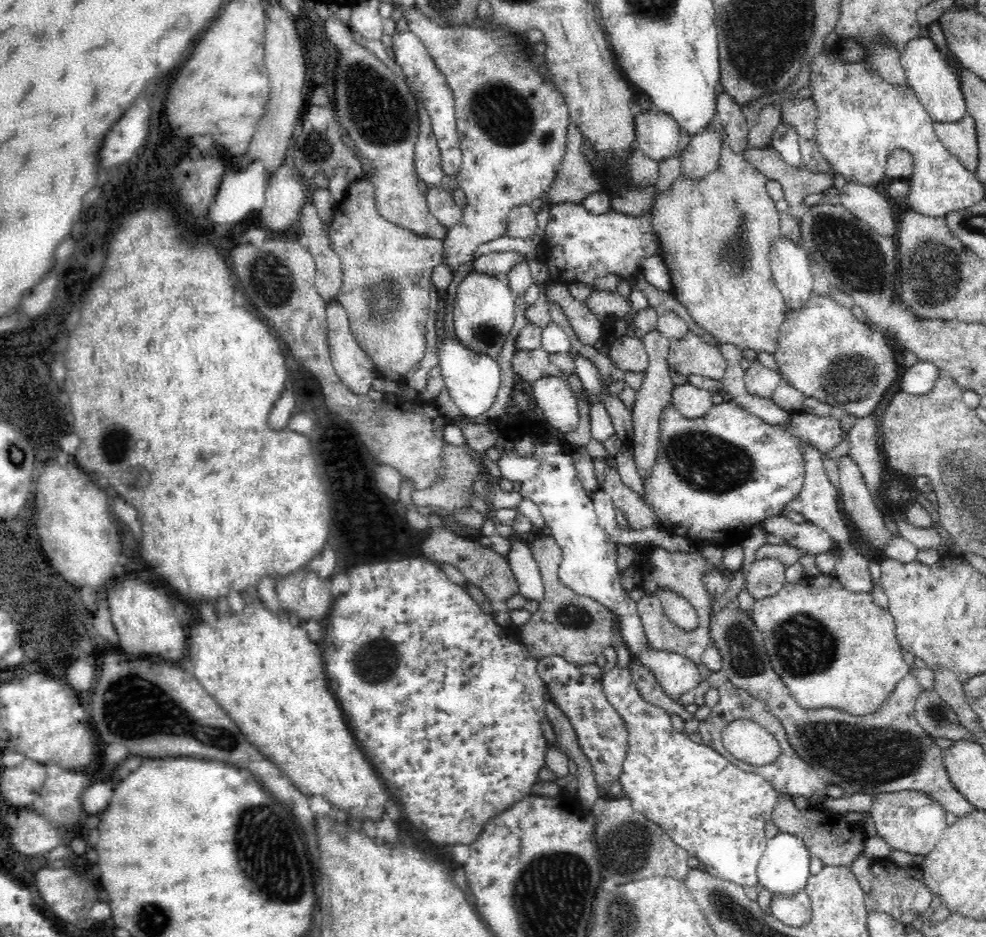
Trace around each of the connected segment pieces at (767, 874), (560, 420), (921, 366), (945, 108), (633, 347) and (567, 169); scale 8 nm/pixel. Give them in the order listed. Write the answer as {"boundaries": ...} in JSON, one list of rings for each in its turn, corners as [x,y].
{"boundaries":[[[[780,832],[778,836],[768,840],[768,846],[758,864],[758,888],[770,892],[770,896],[802,896],[808,892],[808,878],[810,878],[810,854],[802,842],[802,838]]],[[[540,376],[532,390],[552,428],[560,430],[562,434],[578,430],[578,400],[574,398],[568,382],[560,380],[558,376]]],[[[918,362],[904,370],[904,380],[900,380],[900,392],[912,394],[912,396],[924,396],[934,388],[940,376],[942,374],[938,366],[930,362]]],[[[916,38],[910,40],[906,50],[902,52],[902,66],[906,70],[906,84],[916,92],[916,96],[920,98],[920,104],[924,104],[924,108],[928,110],[928,114],[932,116],[932,120],[936,120],[936,124],[954,124],[964,120],[964,116],[968,116],[968,104],[962,92],[962,80],[958,74],[960,62],[956,56],[952,54],[942,54],[942,50],[936,46],[936,42],[932,38]]],[[[622,336],[610,344],[610,360],[612,364],[626,372],[646,372],[650,366],[650,358],[644,346],[642,338],[632,338],[632,336]]],[[[568,124],[568,142],[566,142],[566,156],[556,172],[552,188],[548,190],[550,204],[582,204],[594,192],[602,192],[604,184],[598,172],[594,172],[582,152],[582,140],[586,136],[576,124]]]]}

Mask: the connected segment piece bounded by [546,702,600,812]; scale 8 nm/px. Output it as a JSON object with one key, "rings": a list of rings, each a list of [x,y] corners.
{"rings":[[[554,702],[546,704],[546,718],[554,726],[556,742],[558,742],[556,746],[560,748],[560,752],[566,754],[570,760],[574,760],[578,764],[578,772],[576,772],[578,784],[574,786],[574,792],[576,792],[576,798],[580,800],[580,804],[584,806],[584,810],[590,812],[594,808],[594,802],[600,798],[594,768],[592,768],[590,760],[586,758],[586,754],[580,748],[576,730],[570,724],[570,718]]]}

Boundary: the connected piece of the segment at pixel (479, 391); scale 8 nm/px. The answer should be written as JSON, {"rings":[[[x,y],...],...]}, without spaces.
{"rings":[[[446,334],[444,342],[440,344],[438,358],[440,358],[442,378],[446,382],[450,398],[454,400],[458,412],[462,412],[462,418],[476,418],[494,406],[500,384],[502,384],[502,370],[492,360],[492,356],[472,352],[458,336],[454,340],[450,340]]]}

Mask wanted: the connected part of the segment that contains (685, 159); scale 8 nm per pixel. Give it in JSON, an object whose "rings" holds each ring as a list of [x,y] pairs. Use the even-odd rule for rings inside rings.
{"rings":[[[706,128],[704,132],[692,136],[686,150],[680,150],[678,156],[682,162],[682,172],[688,178],[704,178],[706,174],[714,174],[718,170],[722,140],[714,128]]]}

